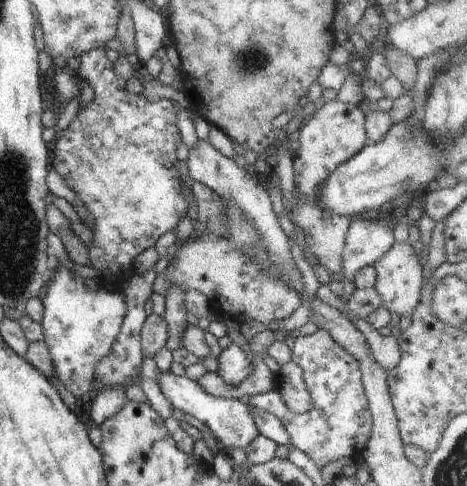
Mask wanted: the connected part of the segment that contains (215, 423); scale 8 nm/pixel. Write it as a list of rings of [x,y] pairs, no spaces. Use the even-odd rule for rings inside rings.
[[[171,370],[158,374],[158,384],[160,384],[162,394],[168,398],[175,408],[182,410],[185,414],[191,414],[208,426],[211,430],[210,434],[217,439],[222,451],[228,453],[233,448],[244,450],[259,435],[249,408],[240,399],[210,396],[198,386],[197,381],[193,381],[186,375],[178,376]]]

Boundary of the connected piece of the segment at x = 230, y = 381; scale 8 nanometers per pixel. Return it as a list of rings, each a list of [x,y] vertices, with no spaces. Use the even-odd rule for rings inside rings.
[[[234,341],[218,356],[218,370],[215,372],[222,377],[228,386],[240,386],[243,380],[253,374],[254,363],[250,356]]]

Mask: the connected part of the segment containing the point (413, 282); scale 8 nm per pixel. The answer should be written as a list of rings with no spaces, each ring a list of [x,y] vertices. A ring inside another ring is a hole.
[[[394,242],[394,246],[377,260],[374,268],[377,272],[375,284],[376,292],[382,300],[382,307],[386,308],[395,320],[410,316],[416,306],[420,304],[422,296],[421,288],[423,287],[423,267],[418,260],[419,256],[412,244],[409,242]]]

